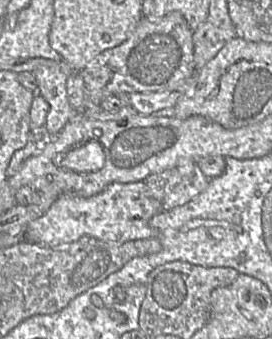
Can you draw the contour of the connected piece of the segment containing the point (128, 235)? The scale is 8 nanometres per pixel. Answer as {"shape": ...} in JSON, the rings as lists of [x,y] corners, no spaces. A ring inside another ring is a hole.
{"shape":[[[144,181],[107,185],[102,192],[91,197],[61,194],[51,207],[39,218],[29,222],[24,240],[44,246],[64,246],[77,241],[82,236],[92,236],[105,242],[124,243],[126,241],[155,237],[155,230],[149,225],[150,219],[162,211],[159,201],[154,199]]]}

